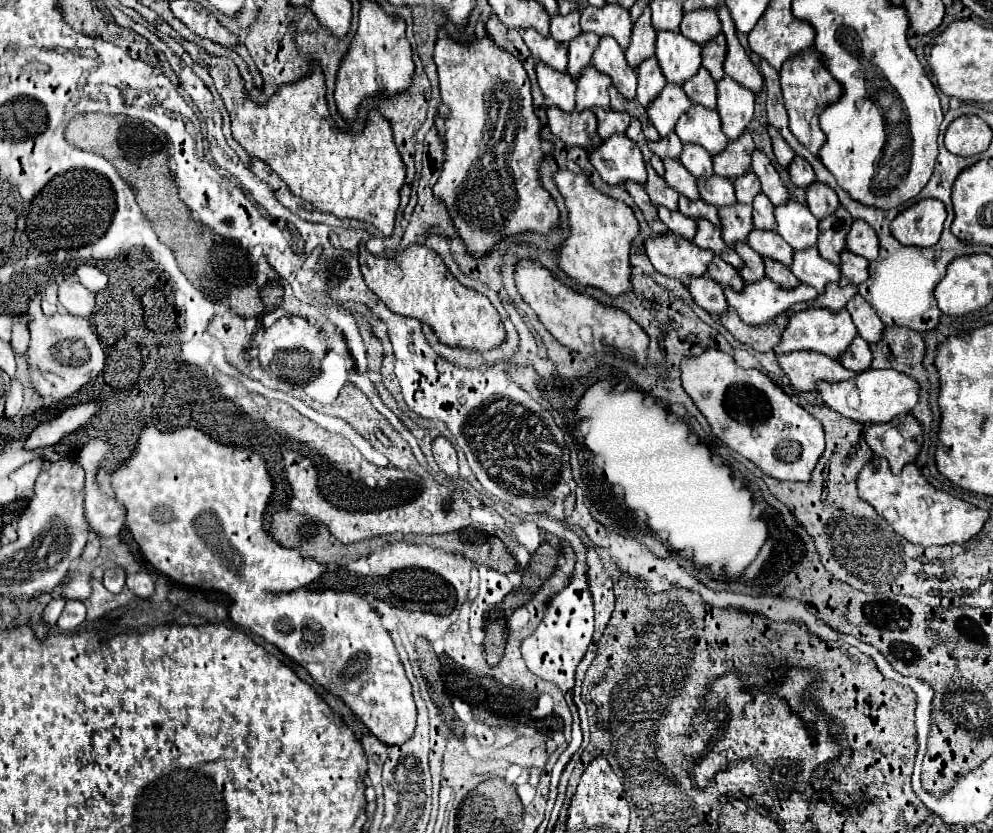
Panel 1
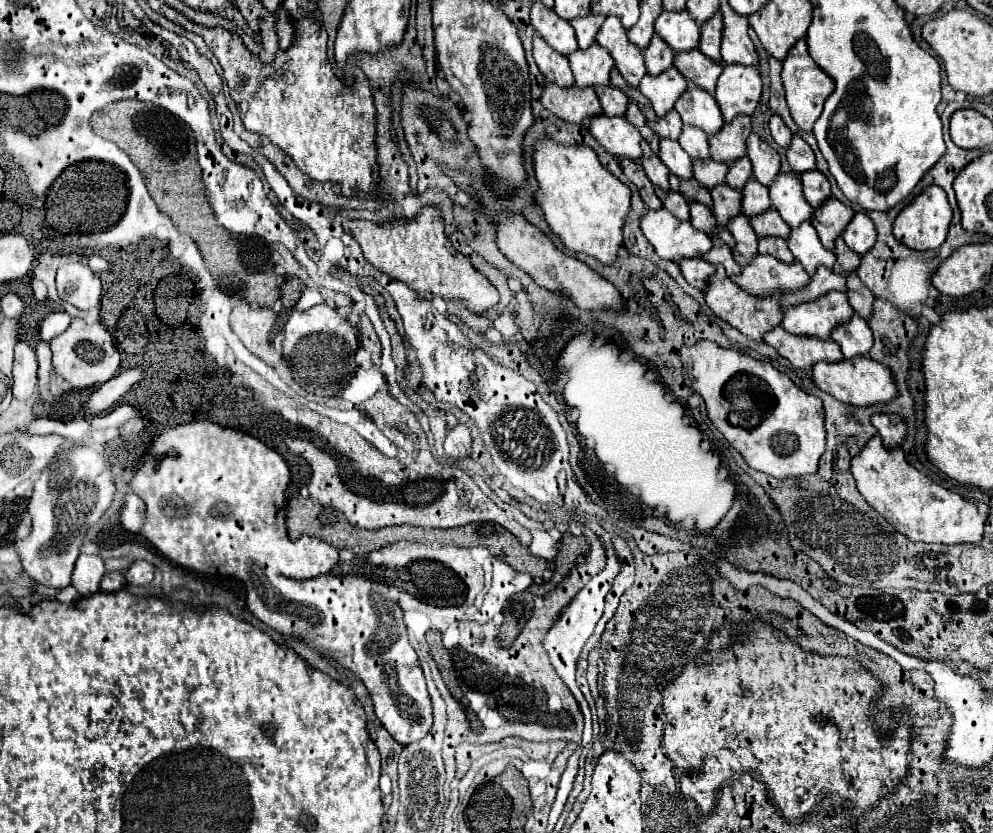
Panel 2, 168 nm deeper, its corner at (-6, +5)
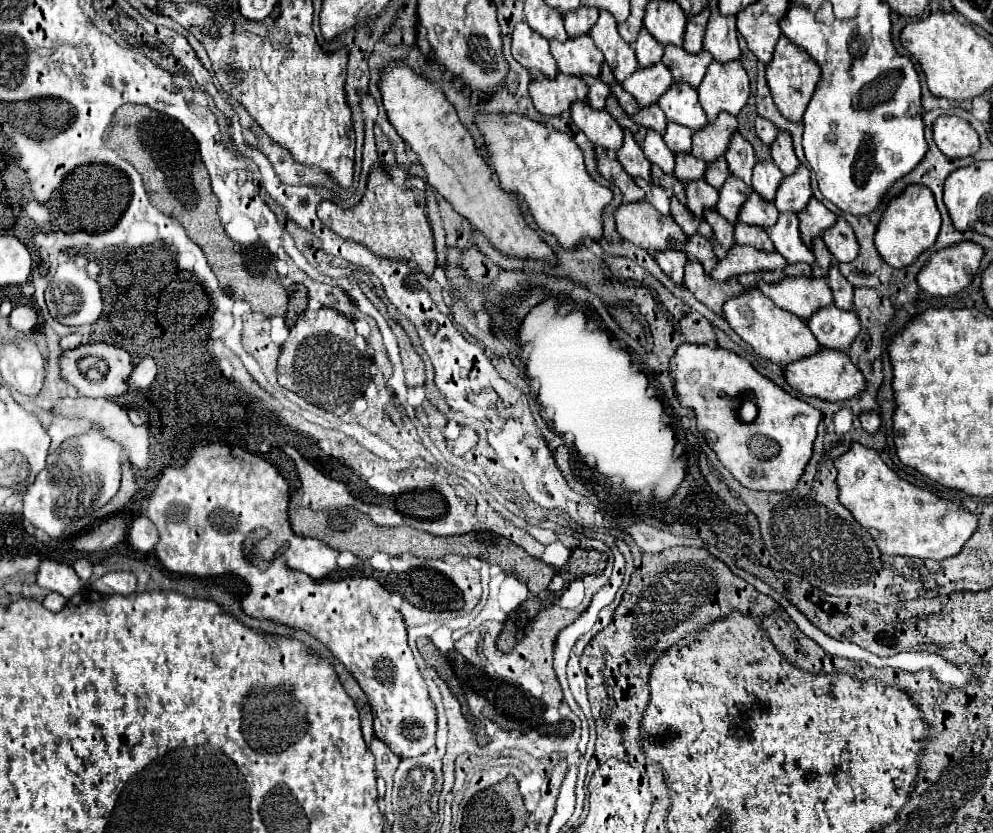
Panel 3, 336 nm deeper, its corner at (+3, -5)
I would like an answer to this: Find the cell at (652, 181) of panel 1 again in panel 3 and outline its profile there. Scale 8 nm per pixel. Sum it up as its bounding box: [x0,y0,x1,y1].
[618,131,652,181]

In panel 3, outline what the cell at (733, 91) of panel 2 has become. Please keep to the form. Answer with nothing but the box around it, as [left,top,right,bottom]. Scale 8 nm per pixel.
[698,61,750,123]

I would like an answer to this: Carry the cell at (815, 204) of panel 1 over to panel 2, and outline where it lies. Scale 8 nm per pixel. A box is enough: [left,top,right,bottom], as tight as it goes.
[801,169,831,209]

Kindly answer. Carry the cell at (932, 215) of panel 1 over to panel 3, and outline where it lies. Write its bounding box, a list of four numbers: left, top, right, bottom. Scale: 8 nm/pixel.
[874,185,940,267]

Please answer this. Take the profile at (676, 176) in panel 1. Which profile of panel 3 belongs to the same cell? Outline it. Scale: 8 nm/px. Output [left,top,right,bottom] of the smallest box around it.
[642,131,674,175]

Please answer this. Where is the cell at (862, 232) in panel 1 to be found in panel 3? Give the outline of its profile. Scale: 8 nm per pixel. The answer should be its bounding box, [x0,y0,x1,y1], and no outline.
[822,217,860,263]

